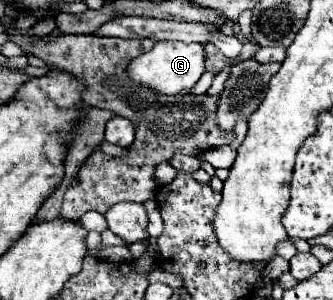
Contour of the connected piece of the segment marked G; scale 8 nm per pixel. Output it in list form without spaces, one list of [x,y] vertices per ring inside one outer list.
[[[157,42],[149,52],[129,62],[127,68],[131,80],[145,84],[161,94],[179,94],[191,90],[201,74],[205,72],[205,50],[201,44],[183,44],[183,42]]]

